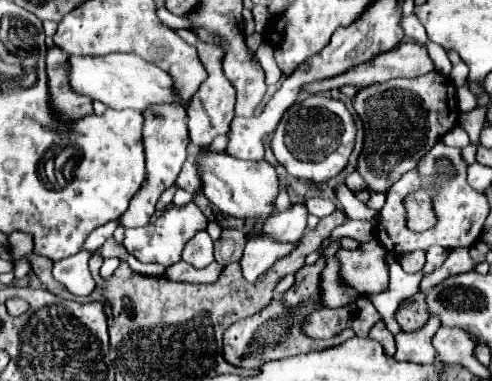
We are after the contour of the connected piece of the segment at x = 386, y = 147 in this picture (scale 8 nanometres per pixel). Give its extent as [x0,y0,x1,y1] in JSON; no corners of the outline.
[354,71,460,191]

